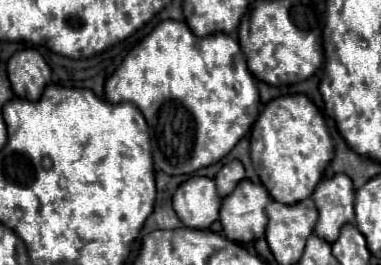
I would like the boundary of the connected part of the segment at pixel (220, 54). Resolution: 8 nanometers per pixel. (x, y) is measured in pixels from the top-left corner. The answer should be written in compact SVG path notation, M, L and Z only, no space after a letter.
M176 20L162 22L136 48L132 48L120 68L108 78L104 94L108 102L132 102L142 110L150 128L154 166L170 176L192 174L220 162L238 140L250 132L260 106L256 80L246 70L238 40L230 34L210 34L200 38L184 22Z

